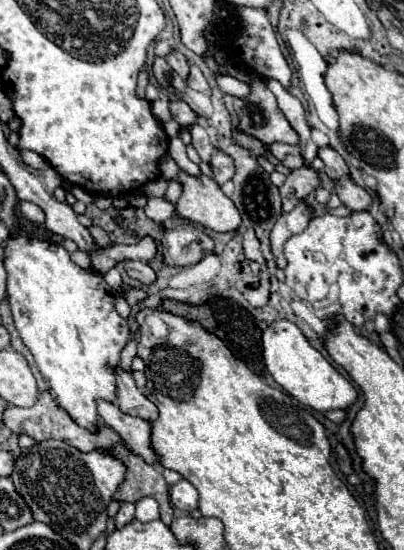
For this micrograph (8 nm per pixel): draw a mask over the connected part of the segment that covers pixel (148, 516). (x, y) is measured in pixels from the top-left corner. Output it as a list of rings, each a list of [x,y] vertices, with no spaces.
[[[144,496],[138,500],[138,520],[140,522],[152,522],[152,520],[158,520],[160,518],[160,512],[158,512],[158,502],[150,496]]]

